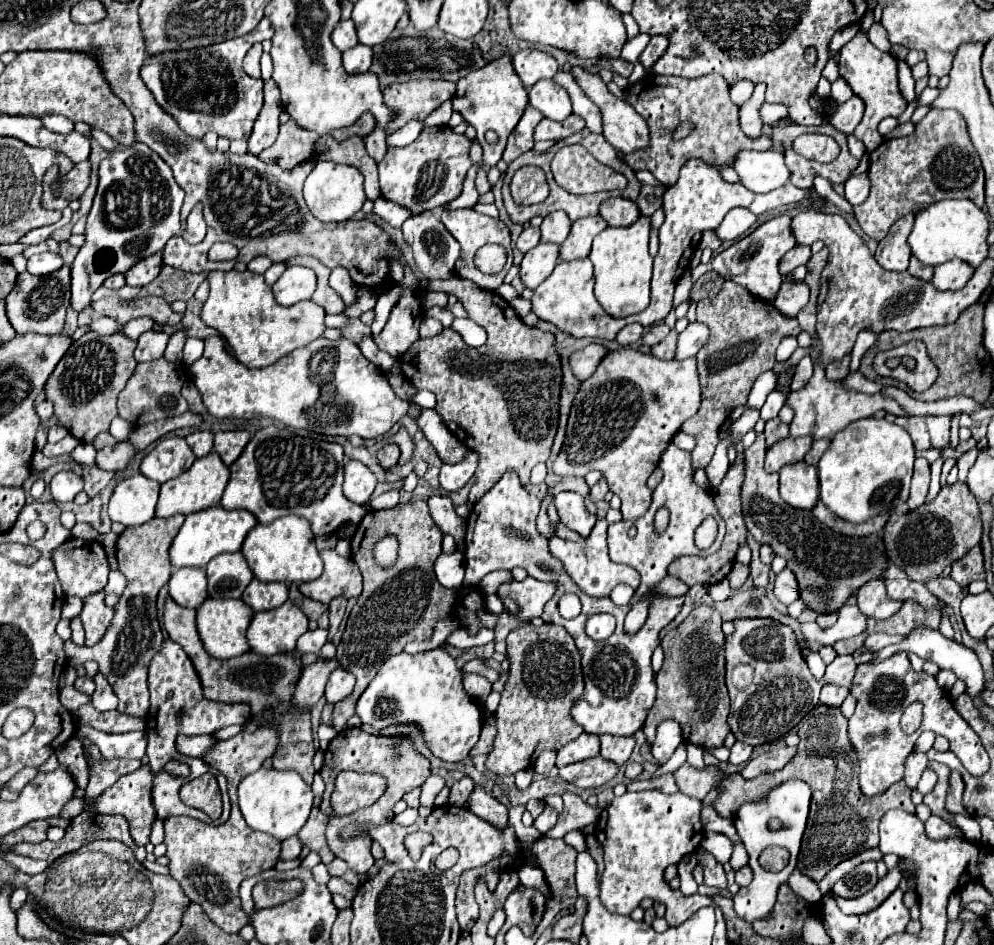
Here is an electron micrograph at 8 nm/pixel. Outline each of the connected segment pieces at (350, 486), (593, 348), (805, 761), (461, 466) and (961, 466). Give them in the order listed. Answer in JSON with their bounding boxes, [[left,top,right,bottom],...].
[[344,460,376,504],[570,344,606,380],[712,704,916,882],[440,450,478,491],[958,448,978,482]]

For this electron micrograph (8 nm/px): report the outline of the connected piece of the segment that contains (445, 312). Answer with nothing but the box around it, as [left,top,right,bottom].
[426,306,454,328]

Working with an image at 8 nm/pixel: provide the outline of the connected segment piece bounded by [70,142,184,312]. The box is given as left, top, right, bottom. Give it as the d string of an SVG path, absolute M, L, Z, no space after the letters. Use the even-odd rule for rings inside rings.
M132 144L126 150L114 150L108 158L100 162L98 170L98 190L94 196L92 210L88 214L86 224L86 244L80 248L76 260L72 262L72 274L70 274L70 308L76 312L82 312L90 306L92 294L102 286L102 282L114 274L124 274L130 270L138 260L160 252L166 242L172 236L180 234L180 208L184 204L184 190L176 184L170 166L146 144Z

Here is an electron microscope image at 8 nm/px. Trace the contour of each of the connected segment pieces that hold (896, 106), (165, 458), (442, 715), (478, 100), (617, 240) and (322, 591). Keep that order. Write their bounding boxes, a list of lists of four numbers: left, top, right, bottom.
[[838,34,906,152],[140,436,196,484],[356,648,484,762],[452,54,528,166],[590,216,652,318],[300,550,362,604]]

